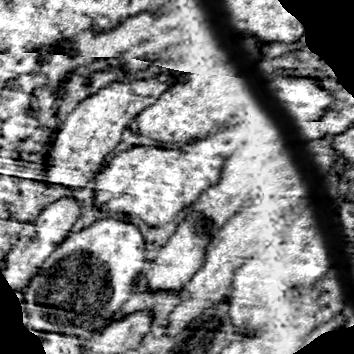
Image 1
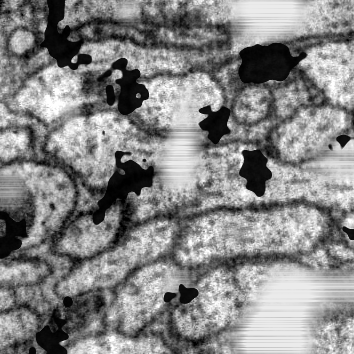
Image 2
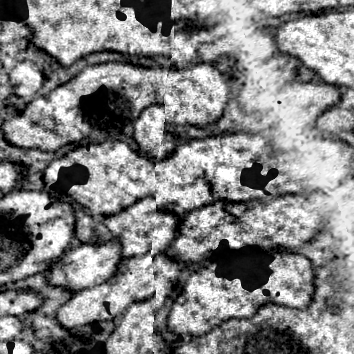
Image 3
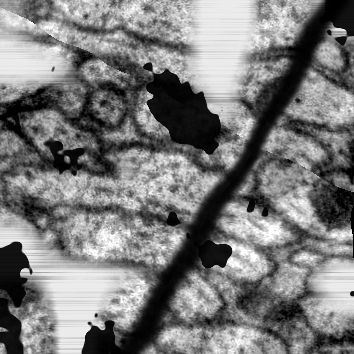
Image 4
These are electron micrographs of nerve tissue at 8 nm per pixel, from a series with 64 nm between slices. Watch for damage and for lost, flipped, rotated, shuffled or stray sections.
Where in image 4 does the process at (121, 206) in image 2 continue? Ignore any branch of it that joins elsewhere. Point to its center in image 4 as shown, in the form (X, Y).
(244, 220)

